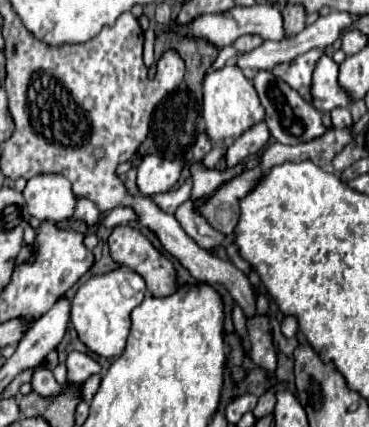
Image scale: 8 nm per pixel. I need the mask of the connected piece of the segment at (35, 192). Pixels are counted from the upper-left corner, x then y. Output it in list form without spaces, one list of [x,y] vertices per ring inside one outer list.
[[[62,175],[32,177],[24,189],[28,213],[40,221],[60,221],[76,211],[76,195]]]

